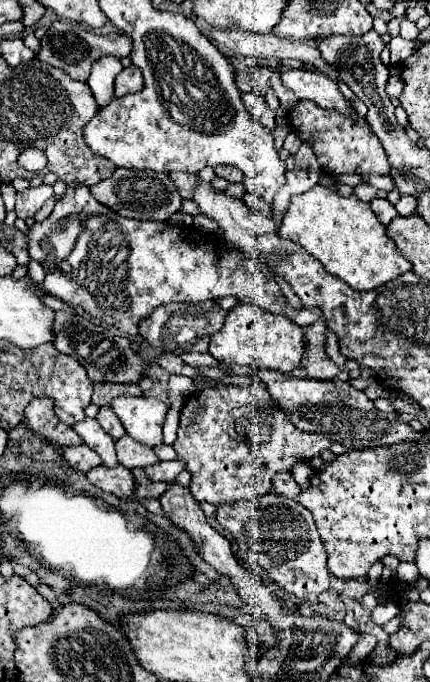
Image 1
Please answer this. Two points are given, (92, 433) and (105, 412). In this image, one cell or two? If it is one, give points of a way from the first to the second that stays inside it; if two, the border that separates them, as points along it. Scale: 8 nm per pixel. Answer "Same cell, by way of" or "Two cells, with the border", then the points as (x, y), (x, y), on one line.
Two cells, with the border (95, 418), (100, 423), (100, 426), (110, 436), (112, 436), (112, 438), (115, 441)

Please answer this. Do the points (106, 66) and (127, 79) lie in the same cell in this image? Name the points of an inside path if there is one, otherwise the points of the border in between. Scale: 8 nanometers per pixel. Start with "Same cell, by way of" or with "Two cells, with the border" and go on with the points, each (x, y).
Two cells, with the border (115, 97), (115, 79), (116, 76), (118, 76), (118, 74), (123, 70), (123, 68)

